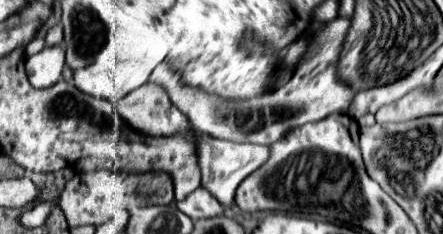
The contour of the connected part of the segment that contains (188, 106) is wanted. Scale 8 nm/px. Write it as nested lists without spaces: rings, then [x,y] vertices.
[[[336,17],[336,21],[326,23],[324,31],[316,33],[314,39],[318,41],[316,53],[296,69],[292,79],[282,85],[280,89],[266,93],[264,97],[258,97],[256,101],[220,101],[220,97],[208,97],[208,93],[180,85],[180,77],[172,73],[172,65],[168,61],[160,63],[154,73],[150,75],[148,83],[156,83],[166,89],[170,101],[174,107],[186,115],[186,119],[192,123],[194,129],[218,137],[218,139],[228,139],[236,143],[260,143],[260,145],[272,145],[276,143],[282,135],[288,131],[302,127],[304,123],[320,121],[326,119],[332,113],[348,113],[356,89],[348,85],[340,75],[338,75],[338,61],[344,49],[344,39],[350,29],[350,19],[348,17]]]

